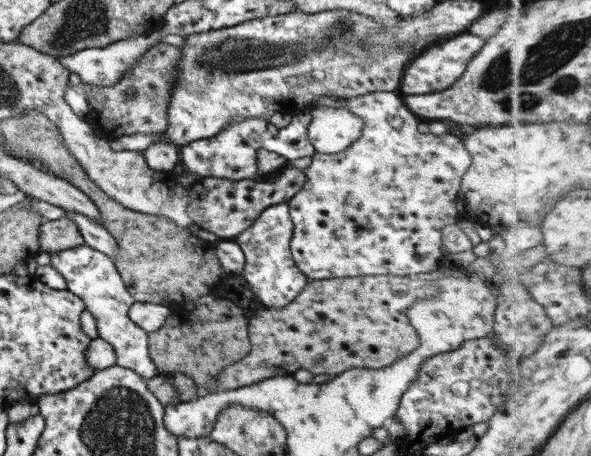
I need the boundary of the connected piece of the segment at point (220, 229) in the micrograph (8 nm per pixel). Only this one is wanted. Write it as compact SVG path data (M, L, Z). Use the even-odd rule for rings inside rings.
M287 166L281 169L273 182L257 179L232 181L216 177L205 177L188 188L191 200L187 210L194 224L221 239L234 239L246 231L253 221L271 205L288 203L289 199L304 185L306 176L303 170Z

